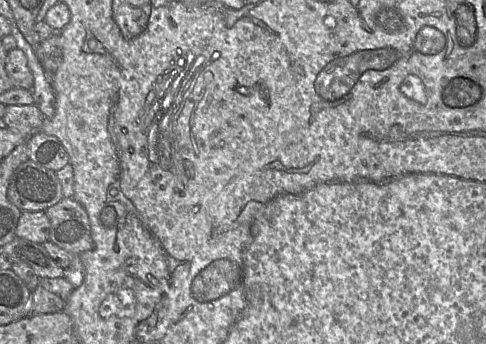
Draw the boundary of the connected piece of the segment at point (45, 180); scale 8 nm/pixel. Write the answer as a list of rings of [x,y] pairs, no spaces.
[[[30,160],[12,174],[7,197],[21,212],[45,212],[64,198],[56,172]]]

